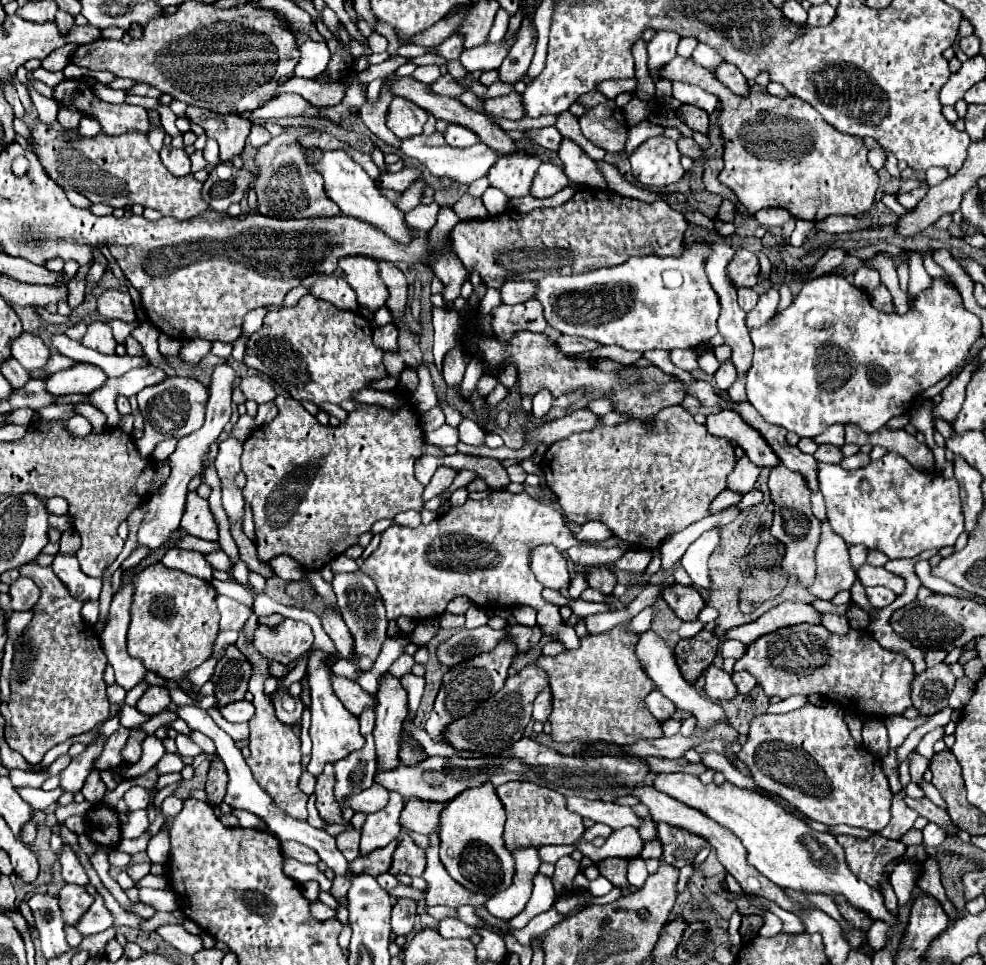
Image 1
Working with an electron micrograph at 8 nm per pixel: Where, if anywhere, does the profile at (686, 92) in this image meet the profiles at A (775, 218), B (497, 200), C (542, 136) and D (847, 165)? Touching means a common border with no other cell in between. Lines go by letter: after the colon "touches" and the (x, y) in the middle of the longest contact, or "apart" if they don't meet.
A: apart
B: apart
C: apart
D: touches (700, 87)

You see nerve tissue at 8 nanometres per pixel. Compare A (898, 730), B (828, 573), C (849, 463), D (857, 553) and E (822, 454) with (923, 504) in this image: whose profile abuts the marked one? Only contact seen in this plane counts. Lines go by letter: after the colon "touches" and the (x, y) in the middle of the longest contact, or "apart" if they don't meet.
A: apart
B: touches (837, 533)
C: touches (854, 469)
D: touches (860, 545)
E: touches (829, 463)

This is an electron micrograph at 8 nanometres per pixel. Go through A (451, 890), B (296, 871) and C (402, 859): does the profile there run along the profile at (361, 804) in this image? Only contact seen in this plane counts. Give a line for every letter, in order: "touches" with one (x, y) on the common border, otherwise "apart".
A: apart
B: apart
C: apart

